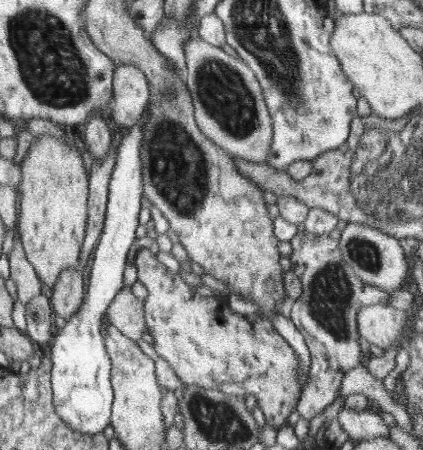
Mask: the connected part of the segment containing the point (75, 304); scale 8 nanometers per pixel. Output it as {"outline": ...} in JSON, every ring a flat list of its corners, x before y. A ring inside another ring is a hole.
{"outline":[[68,268,62,272,56,286,52,288,52,300,55,314,66,321,77,314,85,300,81,270]]}

